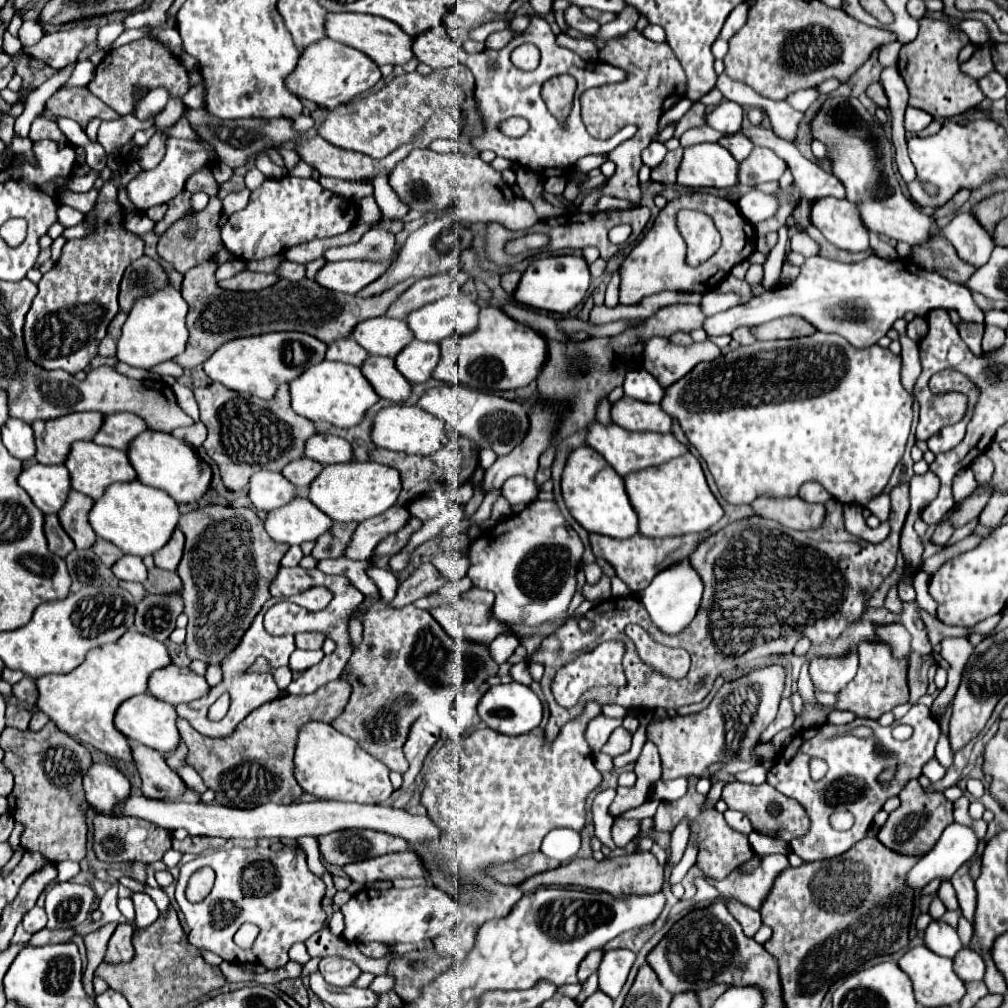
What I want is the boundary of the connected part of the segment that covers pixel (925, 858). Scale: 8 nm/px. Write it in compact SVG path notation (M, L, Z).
M960 823L948 825L934 849L922 855L922 859L912 867L906 879L908 885L920 889L926 887L934 877L950 879L956 869L976 853L976 847L978 835L972 827Z

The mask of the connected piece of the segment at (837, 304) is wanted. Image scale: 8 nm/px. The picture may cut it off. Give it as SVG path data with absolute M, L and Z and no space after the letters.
M808 257L800 267L798 277L788 287L766 291L746 305L738 305L708 317L704 321L704 331L708 337L730 335L742 325L754 327L776 317L800 315L818 331L838 333L862 349L878 343L878 339L888 333L892 323L904 317L908 311L914 311L922 317L938 307L956 309L964 321L984 321L982 309L974 303L970 291L964 285L952 283L946 277L940 277L940 273L920 269L910 259L888 261L882 257L868 257L848 265L826 257Z

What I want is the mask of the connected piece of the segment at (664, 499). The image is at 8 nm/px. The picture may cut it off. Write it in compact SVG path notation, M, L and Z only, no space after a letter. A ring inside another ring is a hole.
M688 453L664 465L636 471L624 477L626 493L640 517L640 533L646 537L680 537L710 529L724 517L724 509L712 495L698 459Z

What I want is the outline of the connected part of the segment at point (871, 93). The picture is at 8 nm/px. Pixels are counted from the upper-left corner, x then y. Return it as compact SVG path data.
M872 83L872 85L866 89L866 95L868 95L878 107L882 107L882 109L888 107L888 97L886 97L886 93L884 93L884 89L882 89L880 83Z

